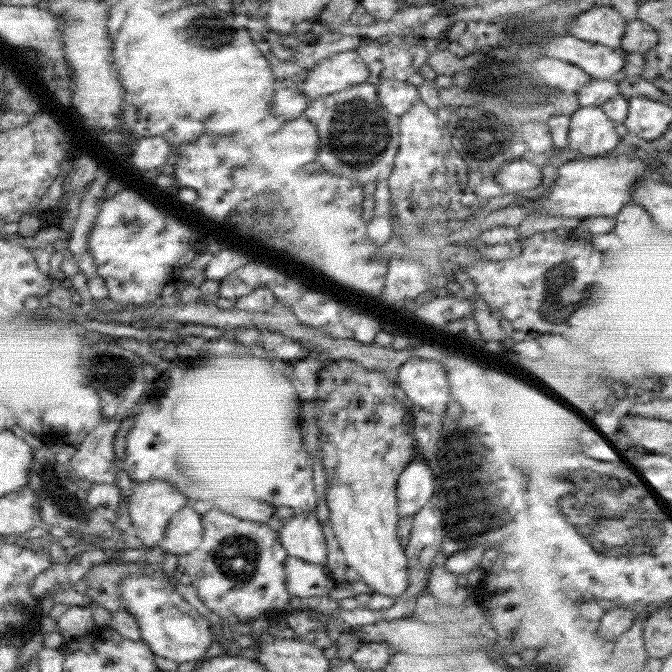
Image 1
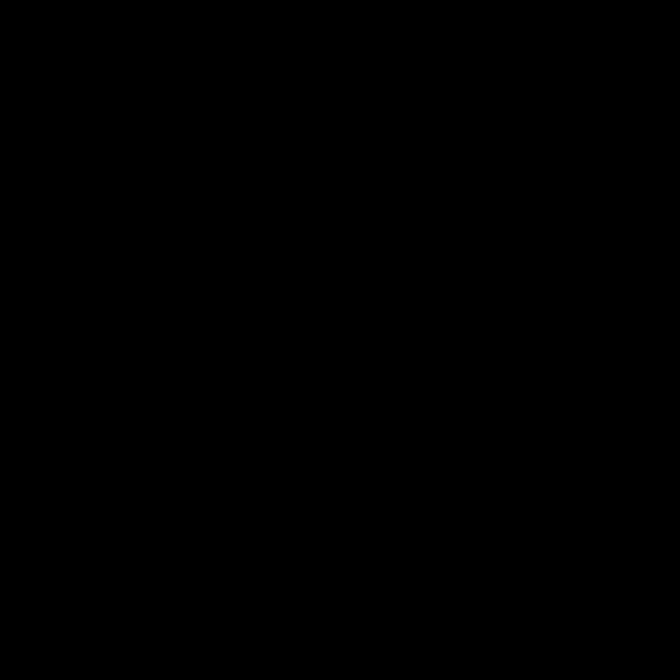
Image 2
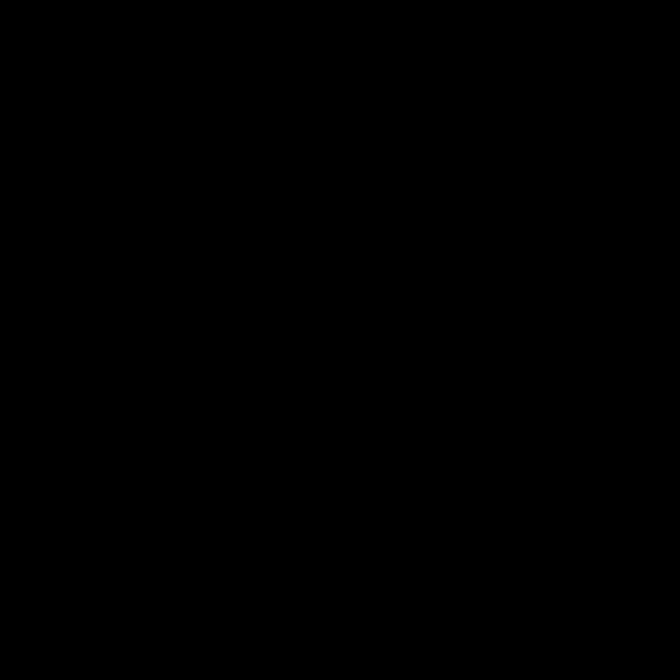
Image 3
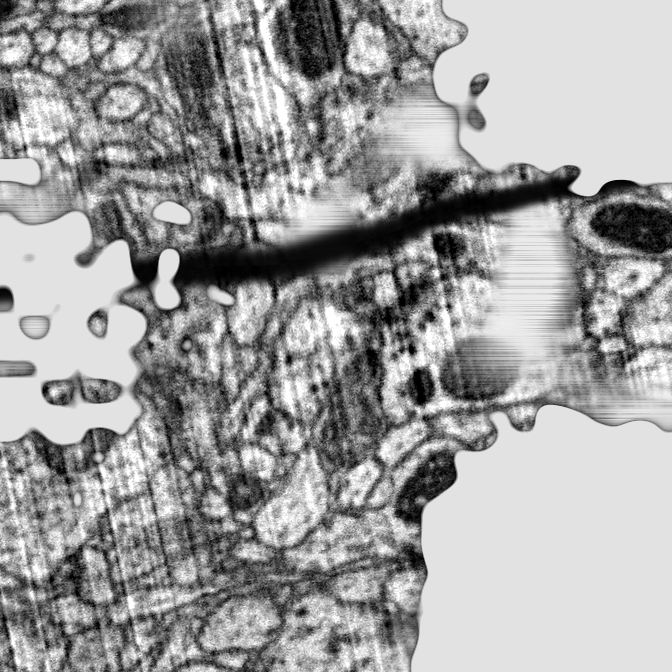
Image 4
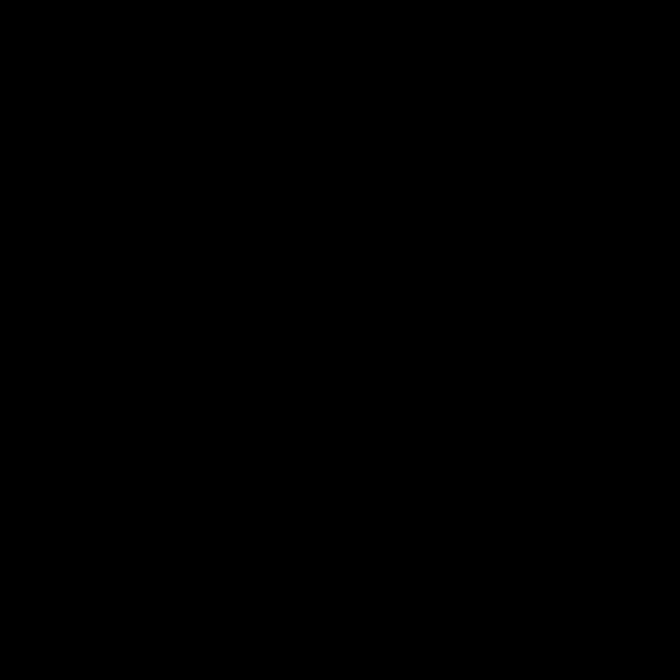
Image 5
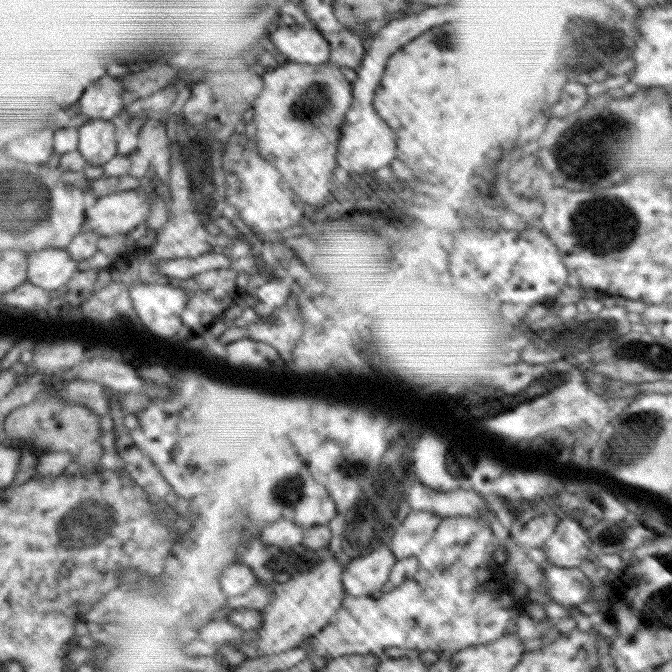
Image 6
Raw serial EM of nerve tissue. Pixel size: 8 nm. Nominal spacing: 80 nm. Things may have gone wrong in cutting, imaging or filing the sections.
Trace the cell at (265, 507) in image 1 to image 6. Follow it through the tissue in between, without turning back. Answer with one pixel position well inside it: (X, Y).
(412, 536)

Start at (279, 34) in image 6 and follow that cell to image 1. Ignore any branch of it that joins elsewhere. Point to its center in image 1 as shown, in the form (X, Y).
(346, 69)

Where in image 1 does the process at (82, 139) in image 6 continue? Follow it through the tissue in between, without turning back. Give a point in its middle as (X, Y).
(591, 131)

